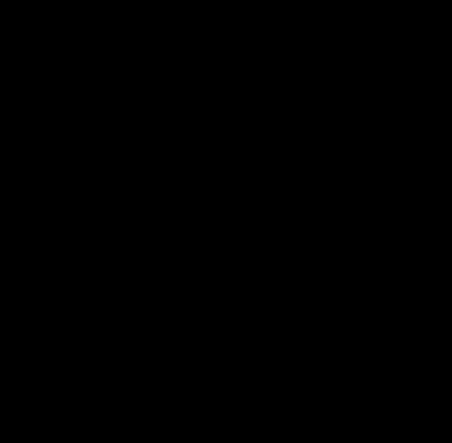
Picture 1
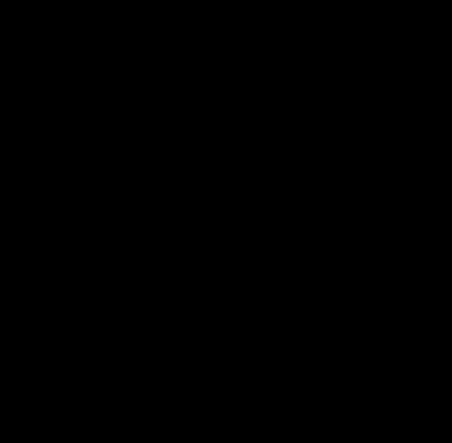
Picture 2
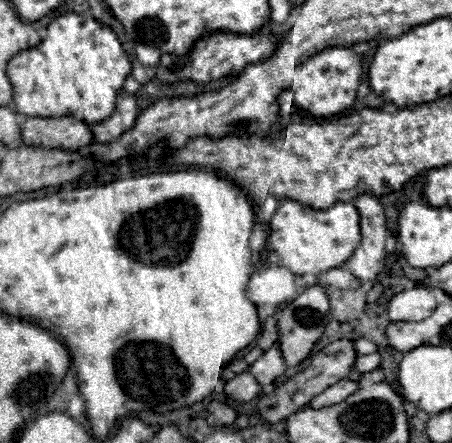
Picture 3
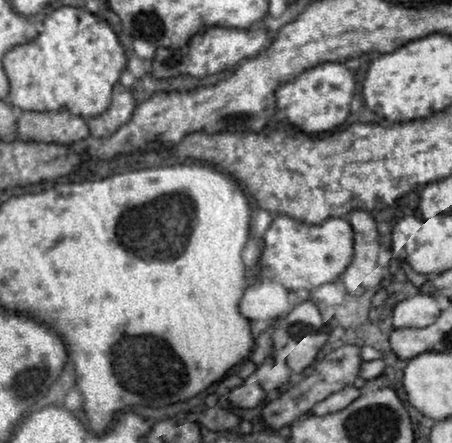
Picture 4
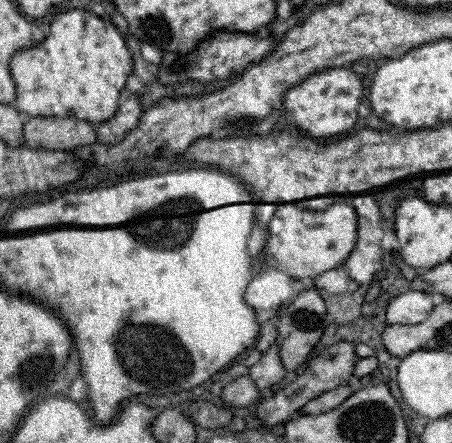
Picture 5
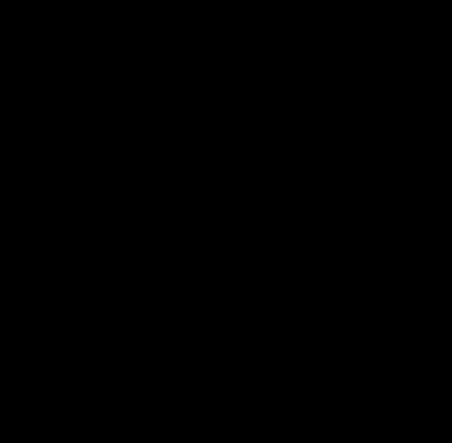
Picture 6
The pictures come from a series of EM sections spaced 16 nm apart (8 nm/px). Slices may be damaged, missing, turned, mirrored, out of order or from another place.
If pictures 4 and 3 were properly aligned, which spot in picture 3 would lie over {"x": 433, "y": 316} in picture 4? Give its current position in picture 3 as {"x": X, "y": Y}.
{"x": 430, "y": 310}

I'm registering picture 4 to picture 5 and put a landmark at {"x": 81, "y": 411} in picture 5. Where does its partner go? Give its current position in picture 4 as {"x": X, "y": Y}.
{"x": 77, "y": 421}

